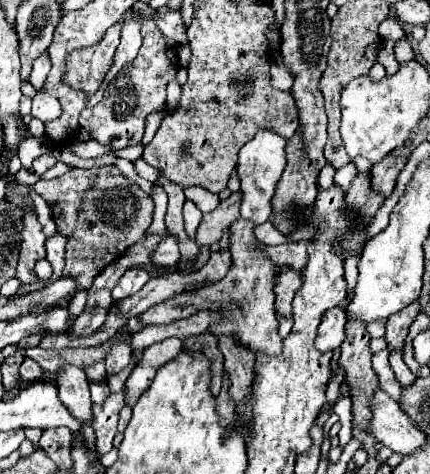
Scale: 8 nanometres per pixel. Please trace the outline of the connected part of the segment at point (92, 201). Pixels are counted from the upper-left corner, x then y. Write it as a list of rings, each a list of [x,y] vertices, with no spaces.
[[[117,166],[89,170],[75,168],[53,180],[41,178],[35,184],[35,190],[51,206],[59,232],[69,236],[63,276],[73,276],[81,288],[89,288],[93,278],[107,268],[107,264],[117,260],[131,244],[141,240],[151,224],[153,198],[135,182],[129,182]]]

